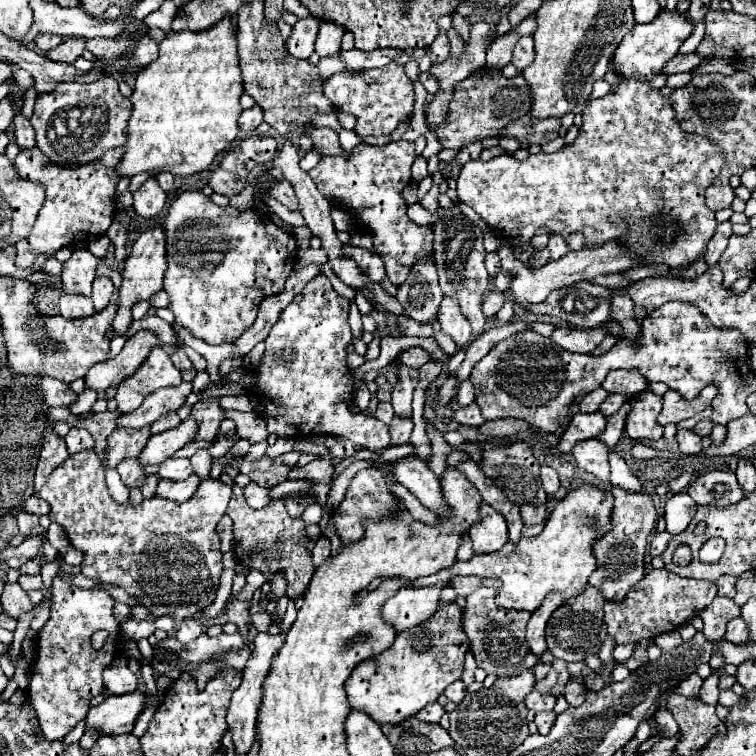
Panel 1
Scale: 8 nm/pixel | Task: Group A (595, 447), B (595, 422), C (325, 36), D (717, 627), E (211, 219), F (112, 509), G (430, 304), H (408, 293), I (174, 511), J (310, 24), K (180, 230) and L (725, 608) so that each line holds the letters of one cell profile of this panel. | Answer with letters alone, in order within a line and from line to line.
A
B
C
D L
E K
F I
G H
J

